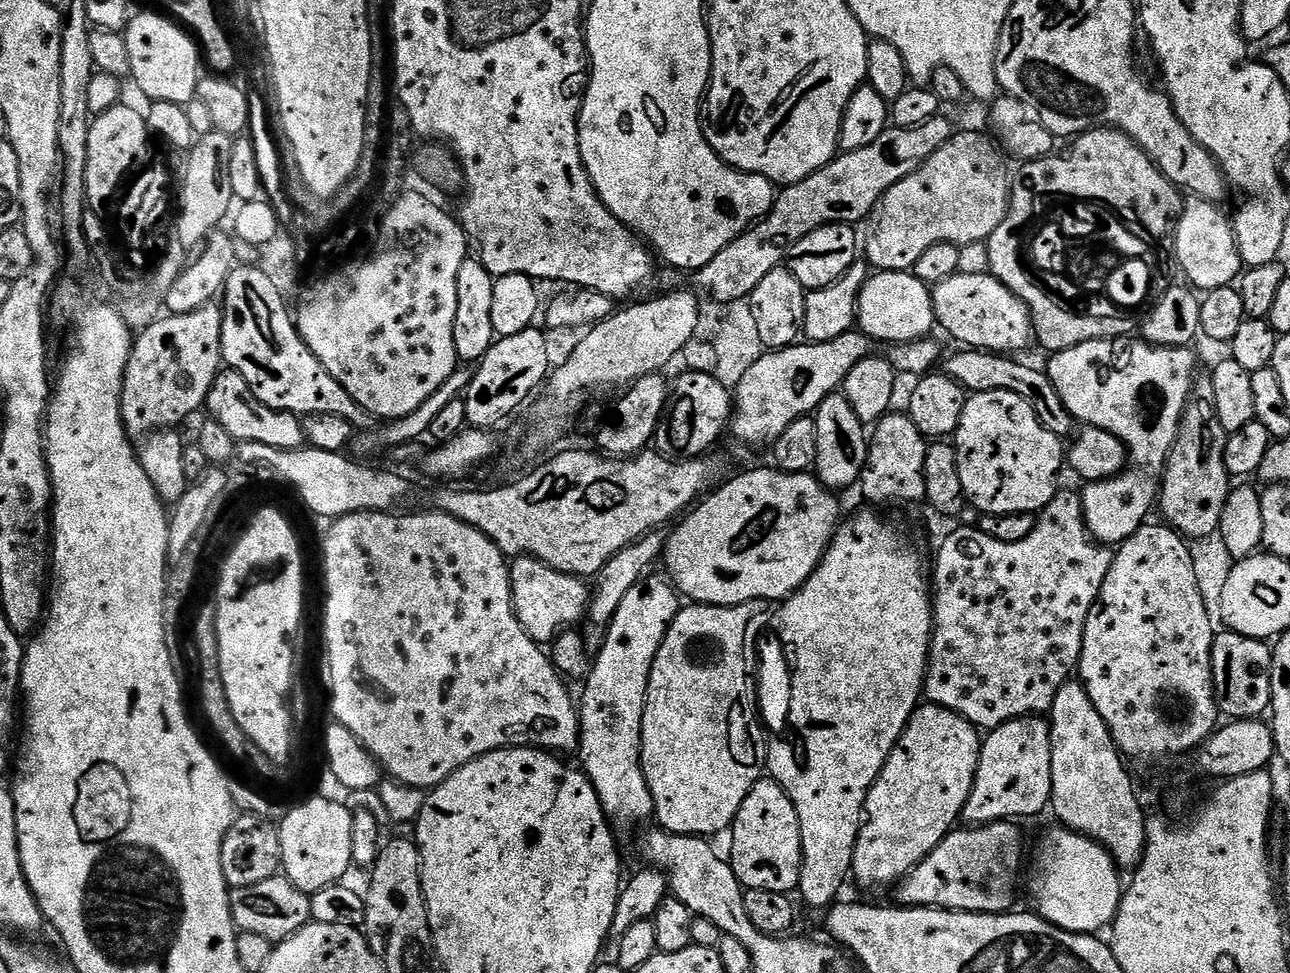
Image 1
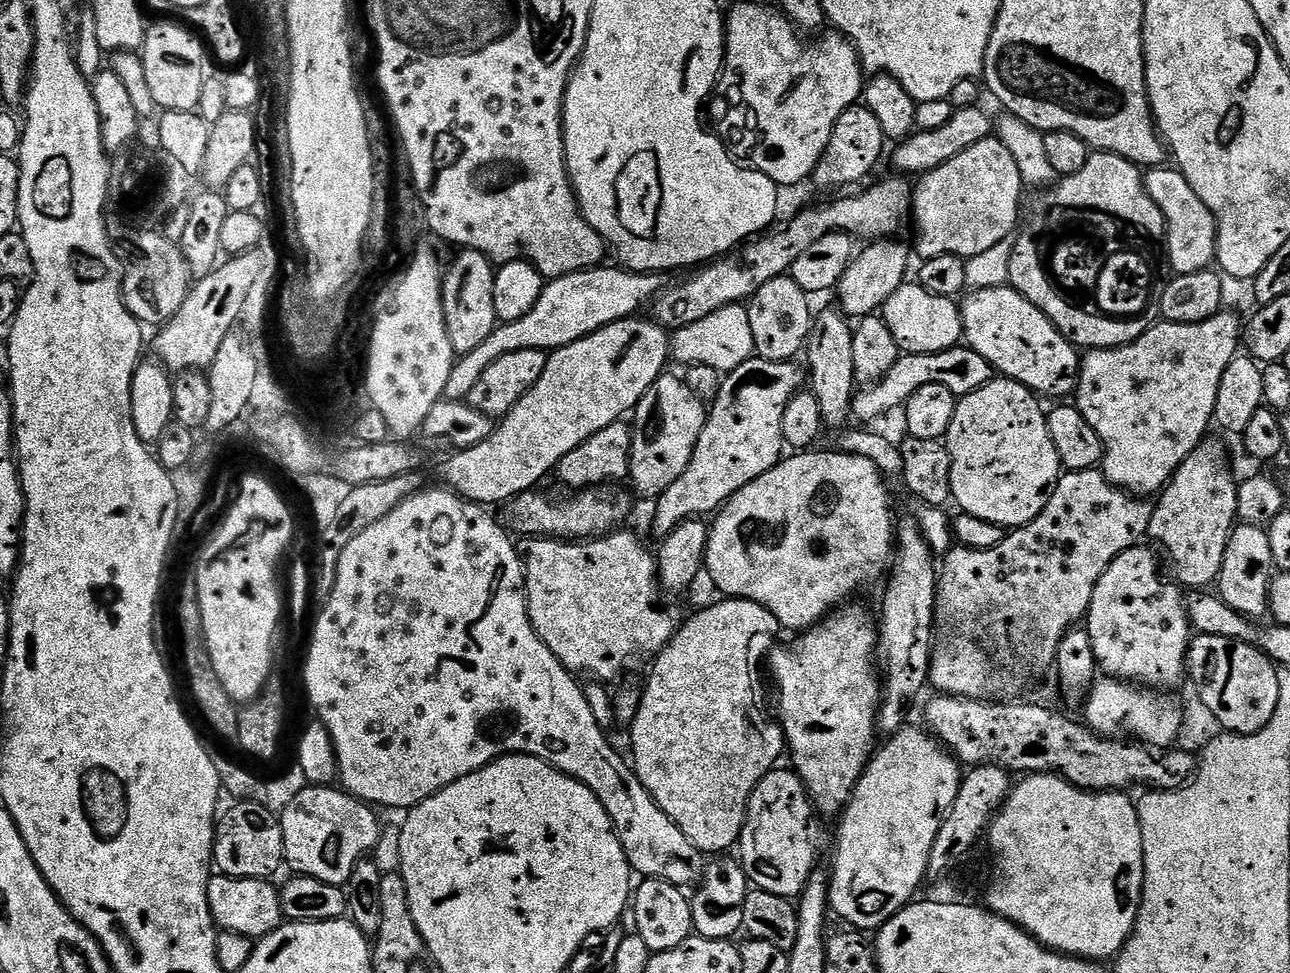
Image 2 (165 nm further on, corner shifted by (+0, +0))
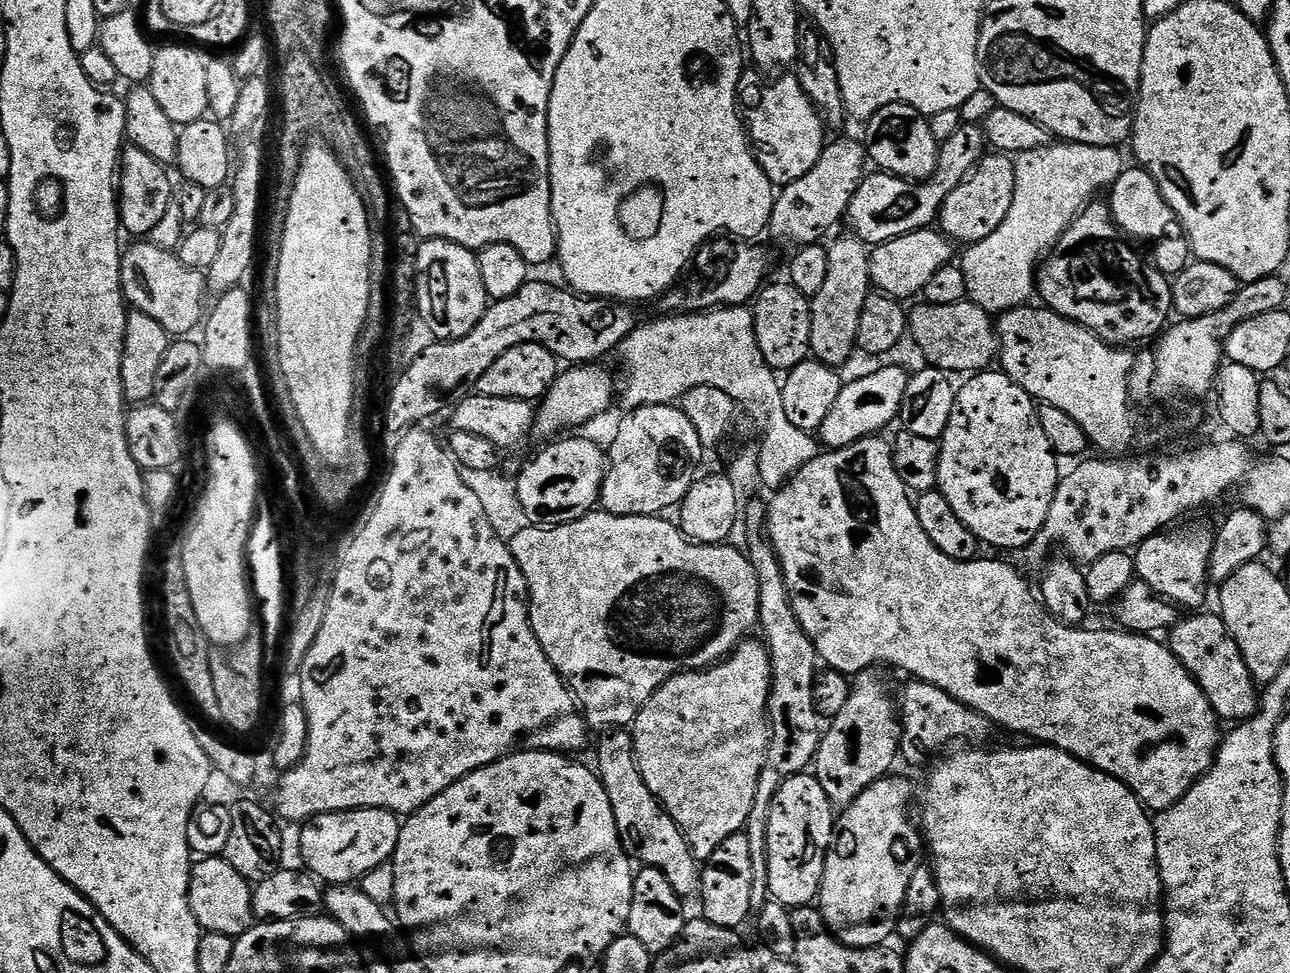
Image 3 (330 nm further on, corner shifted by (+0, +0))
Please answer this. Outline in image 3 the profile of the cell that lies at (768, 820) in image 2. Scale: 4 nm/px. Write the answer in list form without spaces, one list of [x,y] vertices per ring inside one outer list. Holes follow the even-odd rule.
[[[801,774],[799,776],[792,776],[786,782],[782,782],[782,790],[778,790],[778,794],[774,794],[774,802],[770,806],[770,826],[768,827],[768,890],[771,899],[778,901],[779,904],[786,905],[791,910],[793,908],[801,908],[803,904],[812,904],[819,897],[820,883],[822,882],[822,874],[826,866],[828,847],[832,844],[833,831],[834,806],[830,802],[830,798],[826,798],[826,790],[822,790],[822,786],[816,781],[815,775]]]

